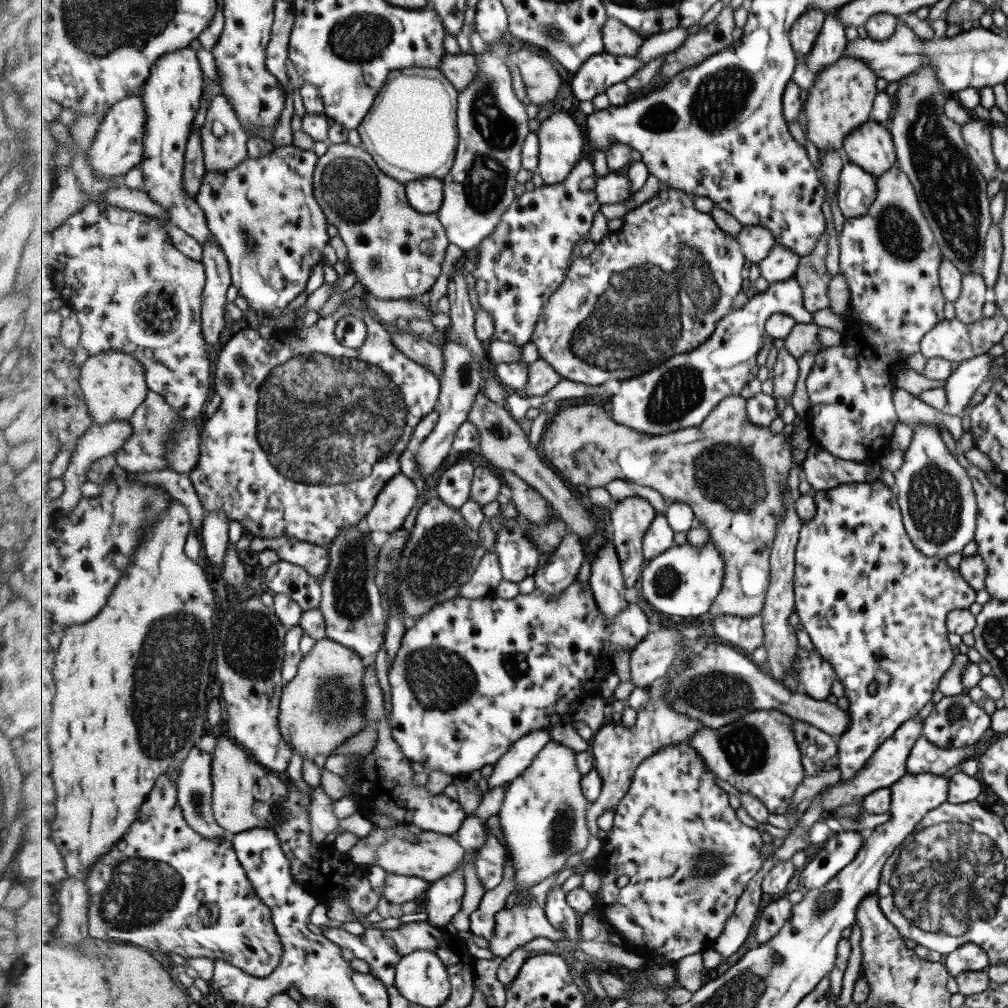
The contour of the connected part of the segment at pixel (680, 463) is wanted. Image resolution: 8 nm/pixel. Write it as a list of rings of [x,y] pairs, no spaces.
[[[747,394],[739,396],[728,396],[723,399],[721,403],[715,407],[714,412],[705,420],[703,424],[698,427],[681,428],[678,431],[671,432],[666,435],[649,435],[643,432],[639,432],[634,428],[619,424],[618,421],[610,415],[610,411],[601,408],[601,406],[595,405],[595,403],[589,403],[586,406],[578,406],[577,408],[568,408],[559,412],[555,418],[549,424],[547,430],[543,433],[542,452],[547,457],[548,462],[554,465],[558,469],[562,477],[571,483],[574,488],[577,486],[588,486],[589,488],[595,488],[597,486],[606,487],[611,481],[621,479],[634,482],[641,486],[648,486],[658,490],[666,502],[671,503],[683,503],[688,504],[693,508],[696,519],[701,524],[705,525],[710,535],[709,541],[715,544],[715,547],[719,549],[719,553],[723,554],[723,559],[727,561],[727,574],[725,582],[723,582],[723,590],[717,600],[713,604],[710,614],[715,618],[721,615],[733,615],[750,617],[761,613],[766,606],[766,596],[770,588],[771,580],[771,554],[773,552],[775,539],[777,539],[777,529],[779,529],[779,523],[783,521],[784,514],[786,514],[787,503],[784,497],[784,492],[787,488],[787,480],[789,480],[789,472],[793,468],[794,453],[790,452],[790,445],[787,444],[786,435],[783,432],[773,433],[769,430],[769,427],[755,424],[748,415],[747,412]]]

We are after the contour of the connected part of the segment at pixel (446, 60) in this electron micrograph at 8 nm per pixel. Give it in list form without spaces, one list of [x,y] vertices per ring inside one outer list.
[[[474,53],[445,54],[439,69],[459,92],[471,87],[473,81],[481,75],[479,60],[477,60],[477,55]]]

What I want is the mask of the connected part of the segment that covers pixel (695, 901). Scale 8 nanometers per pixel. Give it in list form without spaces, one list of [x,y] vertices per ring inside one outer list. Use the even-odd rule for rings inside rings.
[[[689,743],[664,746],[658,752],[646,758],[642,765],[637,768],[629,792],[617,806],[614,815],[613,827],[608,832],[609,836],[602,842],[601,852],[596,857],[596,873],[602,878],[602,902],[595,910],[605,916],[607,928],[613,930],[625,942],[626,947],[640,950],[642,953],[657,953],[662,955],[669,963],[676,963],[681,958],[692,954],[702,953],[707,948],[714,949],[718,938],[723,934],[727,921],[733,916],[738,907],[739,899],[742,898],[746,888],[760,873],[765,863],[759,848],[763,846],[763,835],[752,826],[743,824],[738,817],[737,804],[734,804],[729,794],[715,783],[716,774],[710,769],[705,769],[707,764],[703,756]]]

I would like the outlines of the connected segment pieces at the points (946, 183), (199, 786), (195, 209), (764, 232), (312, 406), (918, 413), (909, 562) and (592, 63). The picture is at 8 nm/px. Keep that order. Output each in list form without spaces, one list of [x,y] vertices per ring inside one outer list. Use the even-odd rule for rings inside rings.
[[[921,67],[917,73],[897,82],[898,88],[893,96],[890,137],[896,154],[899,170],[907,176],[917,196],[919,208],[933,233],[941,251],[942,258],[951,261],[961,275],[979,273],[982,265],[983,243],[990,227],[989,199],[986,182],[974,162],[966,152],[965,143],[960,135],[961,125],[955,124],[943,114],[943,105],[951,92],[943,91],[933,67]]]
[[[199,747],[191,749],[187,758],[181,762],[178,777],[178,803],[182,805],[183,815],[188,823],[207,840],[230,837],[227,831],[217,822],[213,810],[214,782],[212,779],[212,754],[200,750]]]
[[[187,46],[159,58],[154,64],[142,95],[147,109],[147,128],[143,137],[143,160],[139,166],[144,178],[145,191],[151,195],[151,199],[167,209],[170,222],[194,236],[197,242],[204,246],[204,242],[215,239],[215,236],[203,207],[183,188],[188,140],[205,87],[205,74],[201,70],[196,51]]]
[[[744,226],[737,236],[744,257],[752,263],[760,263],[776,245],[775,237],[768,228]]]
[[[361,302],[342,303],[333,313],[321,317],[318,323],[309,328],[303,327],[300,330],[289,328],[275,333],[269,339],[263,338],[257,330],[240,330],[222,346],[215,368],[213,388],[221,396],[222,403],[220,409],[213,416],[208,416],[204,423],[201,433],[200,462],[192,471],[188,471],[207,512],[223,510],[230,521],[239,522],[253,539],[289,536],[323,547],[329,547],[335,542],[335,538],[345,530],[345,527],[364,525],[368,512],[375,506],[378,494],[390,482],[390,478],[402,472],[401,453],[407,450],[416,426],[433,412],[437,400],[440,400],[442,389],[440,378],[422,364],[403,354],[403,351],[393,342],[391,330],[381,324]],[[350,314],[362,319],[367,325],[367,338],[357,348],[345,346],[335,331],[337,319]]]
[[[893,387],[891,400],[898,420],[908,424],[911,428],[915,425],[933,425],[938,428],[939,424],[942,424],[948,428],[954,441],[963,434],[961,418],[949,416],[944,414],[942,410],[931,408],[921,402],[917,396],[911,395],[903,389]]]
[[[881,478],[866,483],[847,483],[830,489],[814,491],[812,499],[815,503],[815,514],[811,521],[803,523],[799,532],[799,543],[796,553],[796,574],[794,577],[794,590],[796,600],[796,614],[803,630],[808,634],[814,650],[833,666],[835,677],[841,681],[843,696],[849,704],[847,728],[835,738],[836,741],[836,767],[841,771],[840,781],[846,781],[859,770],[865,761],[877,750],[877,747],[895,732],[902,721],[915,716],[924,704],[930,701],[933,692],[938,689],[938,682],[945,671],[949,669],[953,659],[952,646],[947,643],[946,614],[953,609],[968,609],[974,603],[975,591],[964,582],[958,570],[947,568],[946,560],[925,558],[921,552],[915,550],[905,533],[900,518],[900,510],[896,503],[896,495],[882,481]]]
[[[607,52],[591,57],[573,76],[573,93],[585,102],[596,94],[607,93],[611,86],[627,82],[643,68],[643,62],[635,57],[616,56]]]

